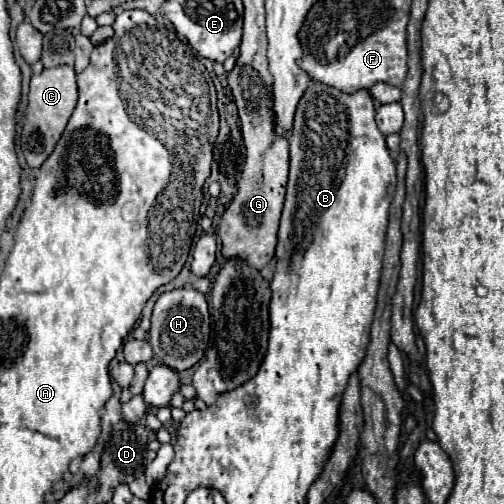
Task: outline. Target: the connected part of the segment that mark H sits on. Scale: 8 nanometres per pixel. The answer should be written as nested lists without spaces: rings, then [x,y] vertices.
[[[175,288],[171,292],[163,292],[153,308],[149,344],[155,356],[177,372],[195,366],[203,358],[205,348],[209,344],[207,298],[195,288]]]

